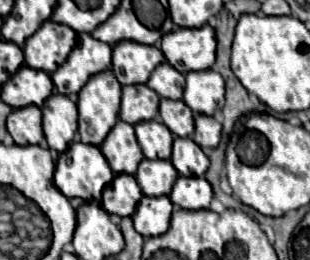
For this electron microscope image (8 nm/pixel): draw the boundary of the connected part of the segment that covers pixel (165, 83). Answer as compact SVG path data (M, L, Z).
M161 62L147 80L149 88L153 88L159 96L171 100L183 98L183 84L185 84L185 76L177 72L169 62Z

